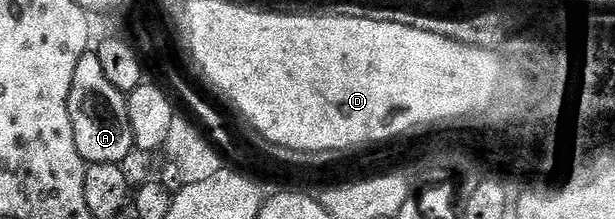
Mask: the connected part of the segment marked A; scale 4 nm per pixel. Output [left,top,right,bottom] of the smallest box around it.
[68,51,136,165]

